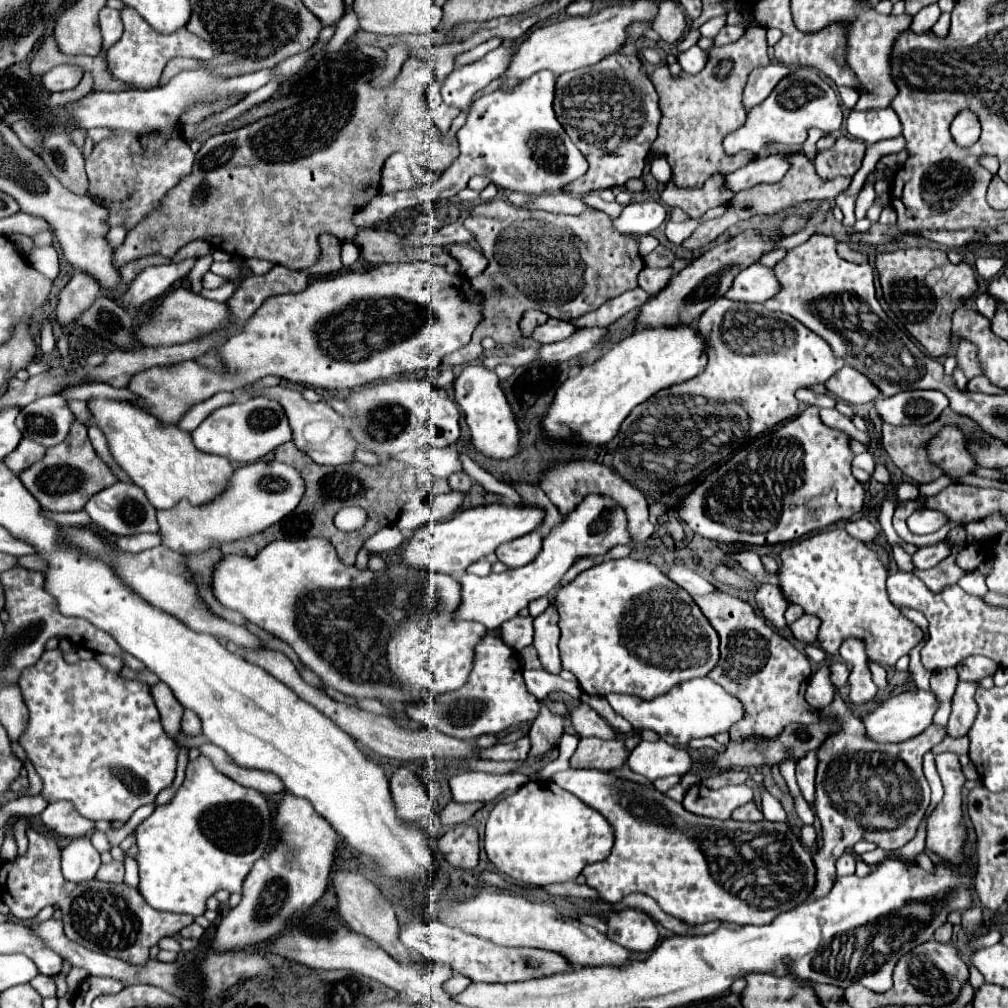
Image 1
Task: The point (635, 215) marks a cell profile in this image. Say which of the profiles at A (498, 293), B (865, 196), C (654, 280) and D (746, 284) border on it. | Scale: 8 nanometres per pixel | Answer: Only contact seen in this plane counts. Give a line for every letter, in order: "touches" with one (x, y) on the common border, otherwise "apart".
A: touches (616, 230)
B: apart
C: apart
D: apart

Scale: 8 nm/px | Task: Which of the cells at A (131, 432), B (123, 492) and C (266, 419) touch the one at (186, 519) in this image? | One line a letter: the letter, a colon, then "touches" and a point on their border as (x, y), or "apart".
A: touches (202, 504)
B: touches (157, 521)
C: touches (253, 461)

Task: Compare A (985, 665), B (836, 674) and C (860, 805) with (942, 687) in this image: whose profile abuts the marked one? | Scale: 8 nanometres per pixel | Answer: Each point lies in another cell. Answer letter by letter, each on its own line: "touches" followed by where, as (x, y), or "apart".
A: touches (957, 674)
B: apart
C: touches (939, 723)

